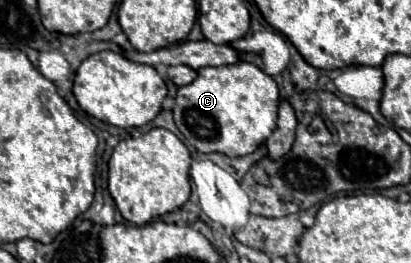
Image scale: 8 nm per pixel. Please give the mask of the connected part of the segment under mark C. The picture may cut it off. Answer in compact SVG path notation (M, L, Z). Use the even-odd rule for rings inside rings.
M237 62L199 68L197 78L177 90L173 118L179 132L199 152L221 152L235 158L251 154L269 138L277 124L277 106L279 88L275 80L255 64Z

